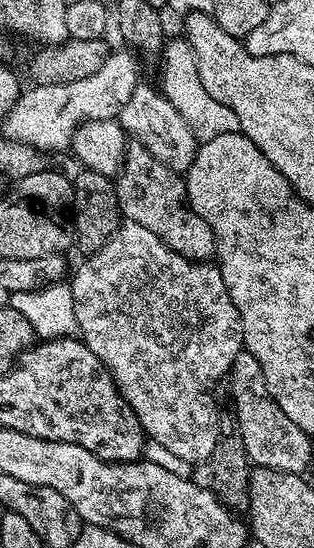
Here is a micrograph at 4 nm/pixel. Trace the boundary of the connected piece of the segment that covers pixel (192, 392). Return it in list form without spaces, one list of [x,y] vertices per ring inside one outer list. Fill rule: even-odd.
[[[124,221],[120,225],[119,231],[99,251],[86,255],[82,261],[83,263],[76,268],[75,275],[73,275],[73,270],[69,278],[69,285],[73,292],[73,312],[77,312],[77,324],[79,325],[78,337],[89,348],[89,352],[93,352],[93,356],[97,356],[97,360],[106,364],[108,372],[115,379],[117,388],[129,406],[133,408],[137,420],[143,426],[144,435],[150,441],[169,449],[174,455],[181,456],[181,459],[192,464],[208,461],[219,439],[221,421],[219,410],[215,407],[215,389],[218,388],[222,378],[224,381],[230,375],[233,360],[237,360],[237,356],[245,349],[241,316],[225,288],[225,280],[221,276],[218,265],[191,262],[185,256],[173,252],[173,248],[169,248],[169,244],[165,244],[156,234],[149,232],[149,228],[141,228],[141,224],[129,221]]]

